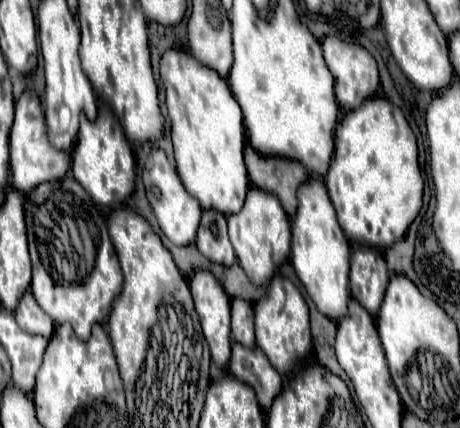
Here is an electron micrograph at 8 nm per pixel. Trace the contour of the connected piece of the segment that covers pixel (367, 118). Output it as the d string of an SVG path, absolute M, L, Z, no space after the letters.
M375 96L365 100L359 108L347 112L335 132L335 152L325 176L325 188L337 212L337 220L351 242L369 244L369 248L385 250L397 240L401 240L419 214L423 200L423 178L417 162L417 142L415 136L397 106L387 98Z

